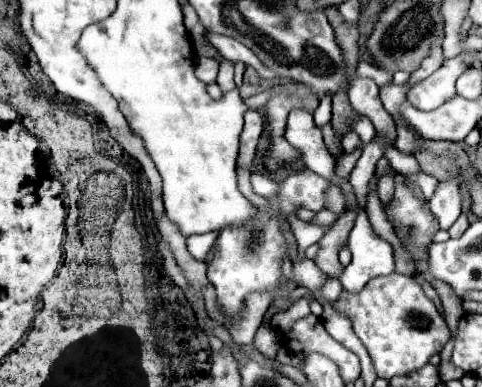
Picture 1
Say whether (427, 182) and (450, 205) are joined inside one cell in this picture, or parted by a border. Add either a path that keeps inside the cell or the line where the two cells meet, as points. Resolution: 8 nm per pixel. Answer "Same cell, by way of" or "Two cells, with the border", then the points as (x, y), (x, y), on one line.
Two cells, with the border (426, 202), (430, 201), (432, 199), (432, 196), (434, 196), (434, 194), (436, 193), (439, 182)

